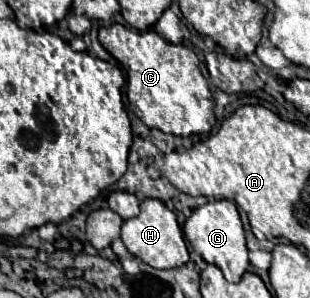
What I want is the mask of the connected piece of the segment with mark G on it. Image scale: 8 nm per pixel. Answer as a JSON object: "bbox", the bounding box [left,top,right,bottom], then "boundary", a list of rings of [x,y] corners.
{"bbox":[183,200,249,282],"boundary":[[[213,200],[195,208],[183,226],[183,234],[189,240],[191,248],[209,264],[221,268],[223,276],[229,282],[239,282],[241,276],[249,270],[249,250],[245,244],[245,230],[239,218],[239,210],[235,202],[229,200]]]}

